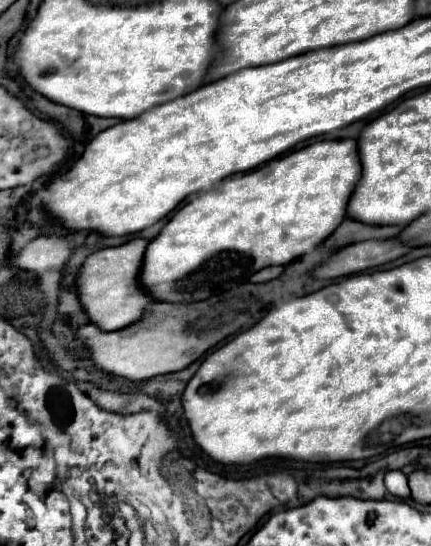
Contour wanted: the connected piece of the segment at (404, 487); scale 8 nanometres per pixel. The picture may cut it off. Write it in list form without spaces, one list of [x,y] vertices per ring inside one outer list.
[[[400,470],[388,472],[386,478],[384,478],[384,482],[386,482],[386,488],[388,488],[390,494],[394,494],[394,496],[398,496],[398,498],[402,498],[402,500],[406,500],[406,498],[410,496],[408,480],[406,480],[406,476],[404,476]]]

